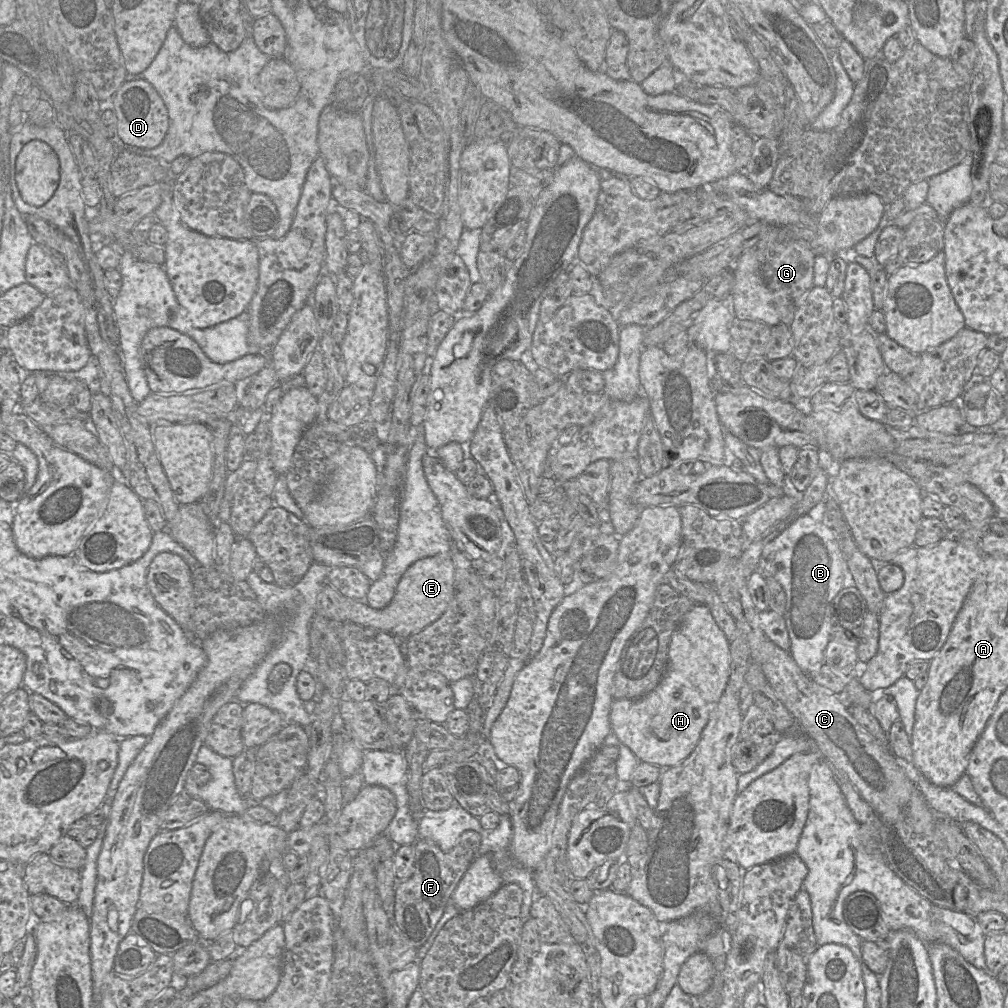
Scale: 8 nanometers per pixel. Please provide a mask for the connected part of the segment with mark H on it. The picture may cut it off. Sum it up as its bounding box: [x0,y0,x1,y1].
[612,605,730,767]

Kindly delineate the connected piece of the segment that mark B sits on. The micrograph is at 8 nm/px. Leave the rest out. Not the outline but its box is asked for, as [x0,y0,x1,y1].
[756,514,853,674]

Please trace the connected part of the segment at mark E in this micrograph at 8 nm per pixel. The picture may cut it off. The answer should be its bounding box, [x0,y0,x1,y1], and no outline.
[338,554,455,640]

